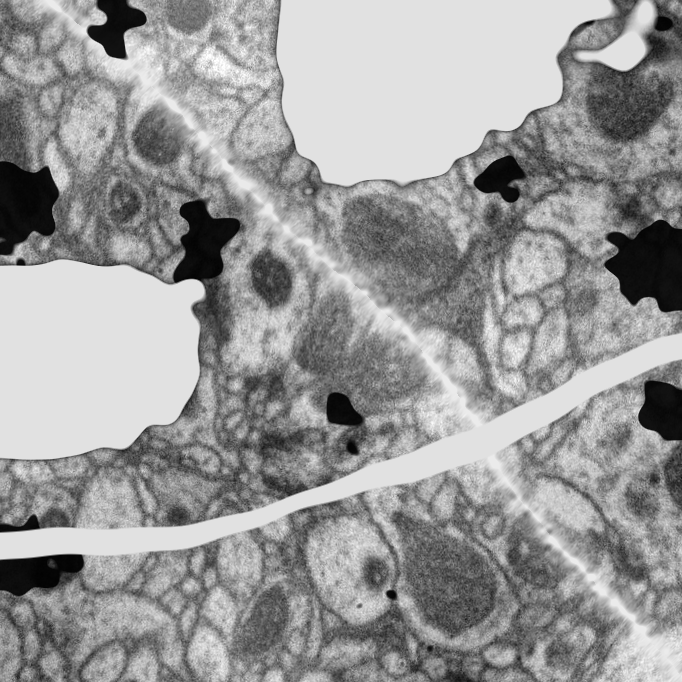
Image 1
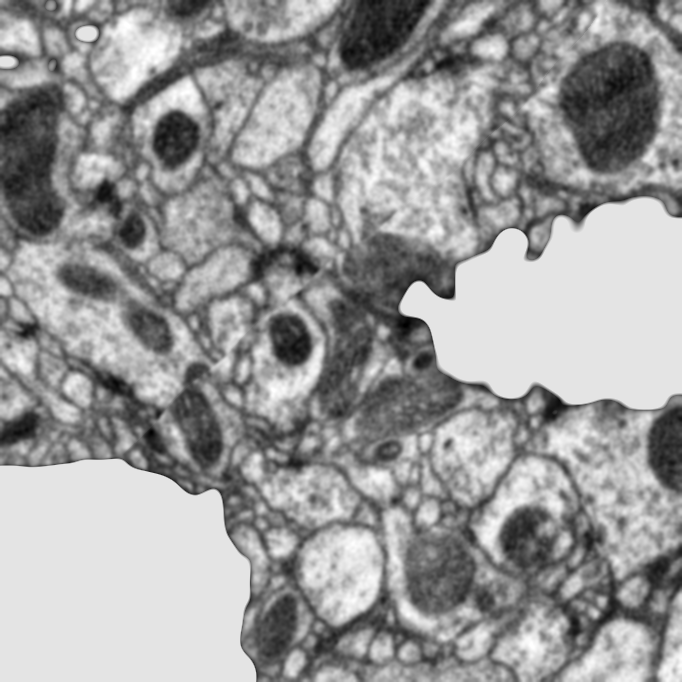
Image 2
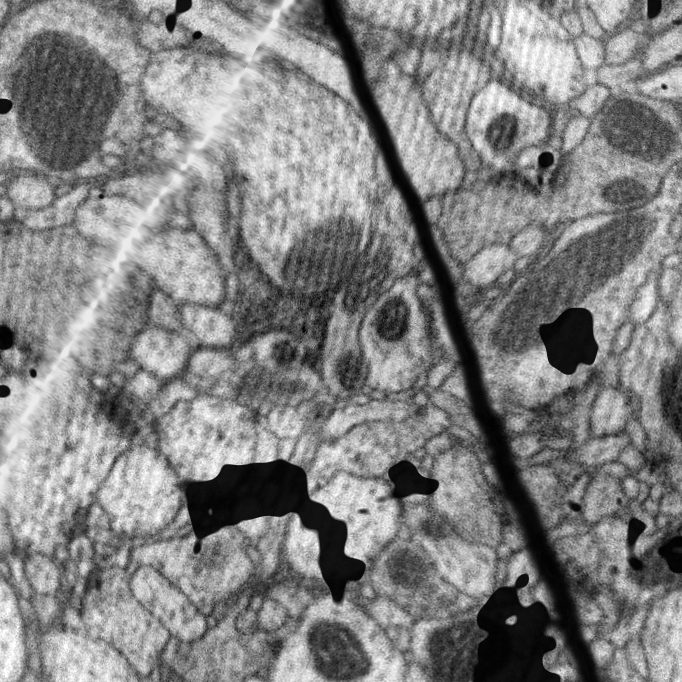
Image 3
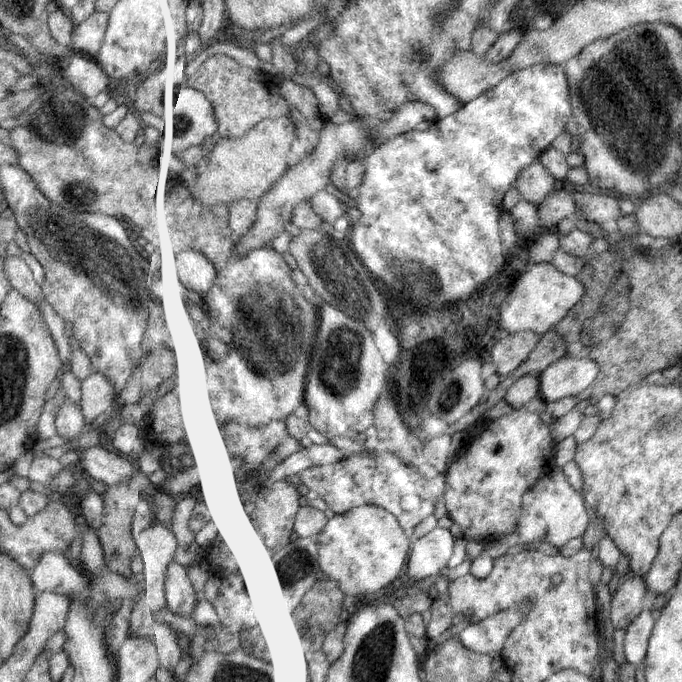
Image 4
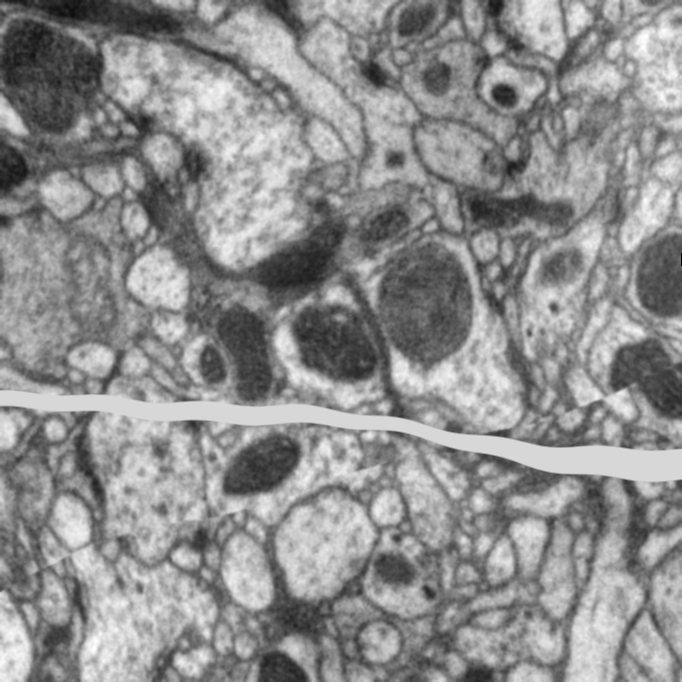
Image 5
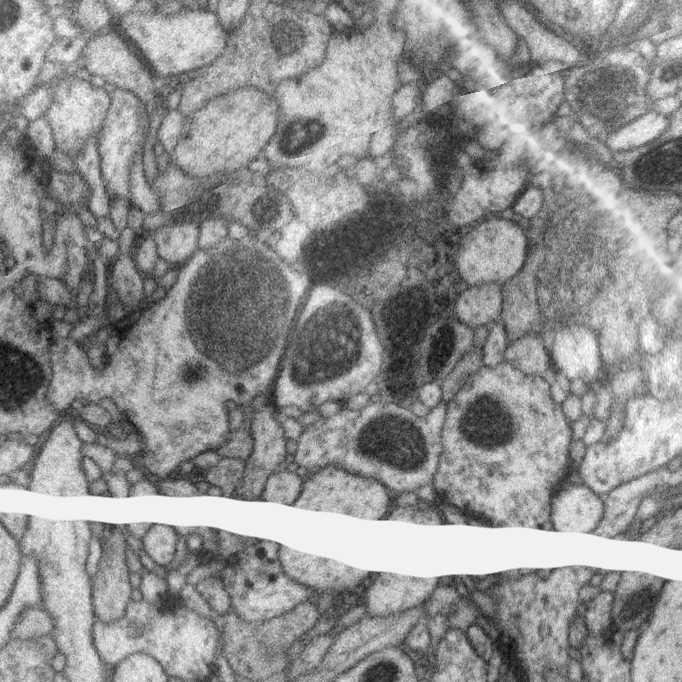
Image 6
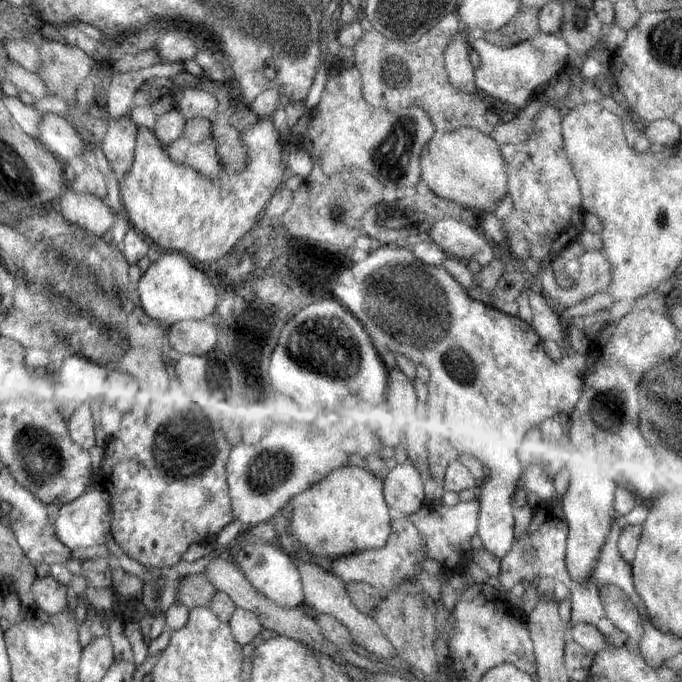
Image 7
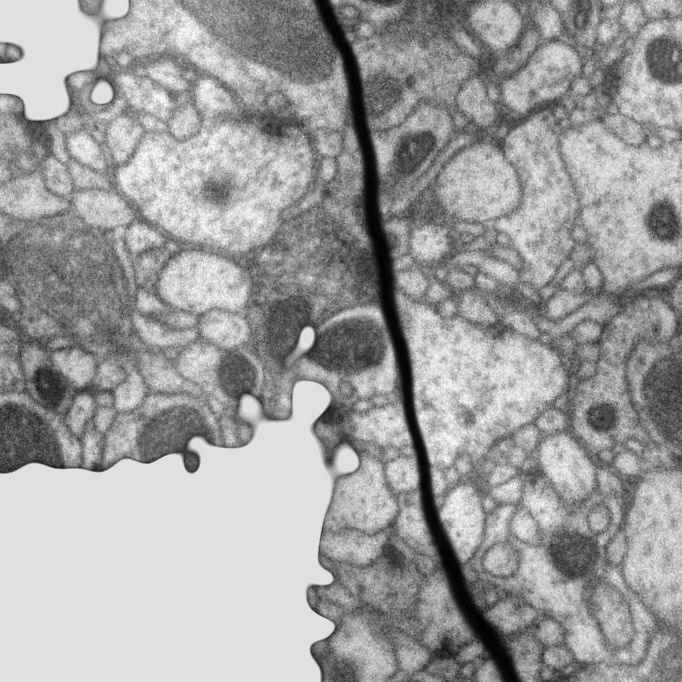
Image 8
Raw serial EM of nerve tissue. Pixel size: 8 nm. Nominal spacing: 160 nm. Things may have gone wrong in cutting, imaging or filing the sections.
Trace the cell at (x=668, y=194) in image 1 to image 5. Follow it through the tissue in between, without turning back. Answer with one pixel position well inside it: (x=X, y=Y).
(x=63, y=195)

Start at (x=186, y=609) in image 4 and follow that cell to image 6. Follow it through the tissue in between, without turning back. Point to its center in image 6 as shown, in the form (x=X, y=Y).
(x=159, y=544)

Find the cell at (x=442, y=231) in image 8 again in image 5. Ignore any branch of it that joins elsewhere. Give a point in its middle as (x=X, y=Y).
(x=486, y=246)

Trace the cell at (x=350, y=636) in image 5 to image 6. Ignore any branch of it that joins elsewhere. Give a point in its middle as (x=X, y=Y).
(x=254, y=651)

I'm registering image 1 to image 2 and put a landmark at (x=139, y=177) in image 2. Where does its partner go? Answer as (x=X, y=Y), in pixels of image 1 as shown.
(x=126, y=160)

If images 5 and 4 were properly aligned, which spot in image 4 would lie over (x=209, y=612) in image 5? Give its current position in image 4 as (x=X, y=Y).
(x=461, y=592)

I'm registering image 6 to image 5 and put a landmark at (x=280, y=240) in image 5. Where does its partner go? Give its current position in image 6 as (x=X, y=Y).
(x=373, y=222)

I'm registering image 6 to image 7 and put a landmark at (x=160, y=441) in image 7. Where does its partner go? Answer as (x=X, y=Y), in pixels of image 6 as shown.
(x=520, y=427)

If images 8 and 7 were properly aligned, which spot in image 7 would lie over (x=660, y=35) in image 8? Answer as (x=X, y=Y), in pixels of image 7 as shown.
(x=655, y=20)

